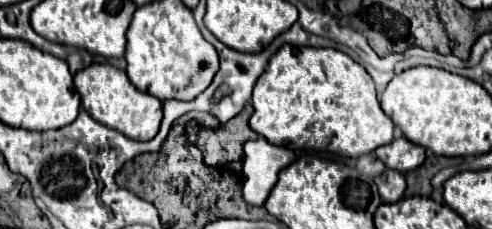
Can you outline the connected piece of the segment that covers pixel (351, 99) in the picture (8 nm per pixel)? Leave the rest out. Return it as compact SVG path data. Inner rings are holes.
M282 45L270 59L266 71L258 77L252 103L254 115L250 117L250 127L258 135L266 137L270 143L280 143L282 147L304 151L328 151L338 153L342 157L360 157L392 141L394 123L390 121L390 117L386 117L378 103L372 77L362 65L358 65L346 53L336 49Z

